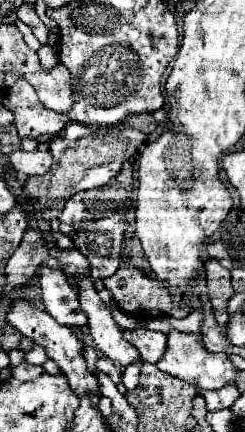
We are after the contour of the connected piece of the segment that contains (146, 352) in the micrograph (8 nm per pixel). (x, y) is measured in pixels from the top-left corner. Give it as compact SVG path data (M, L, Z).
M146 325L126 329L124 337L126 337L128 343L132 343L138 349L142 361L158 363L158 359L166 351L166 335L162 331L152 331Z

